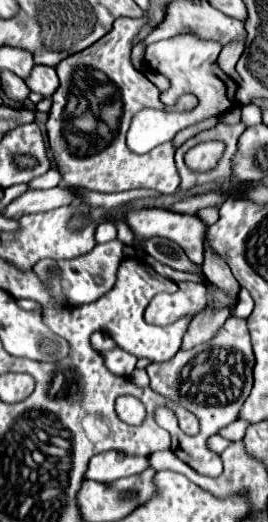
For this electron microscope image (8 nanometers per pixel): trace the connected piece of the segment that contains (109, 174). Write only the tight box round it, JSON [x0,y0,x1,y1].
[46,16,198,194]

